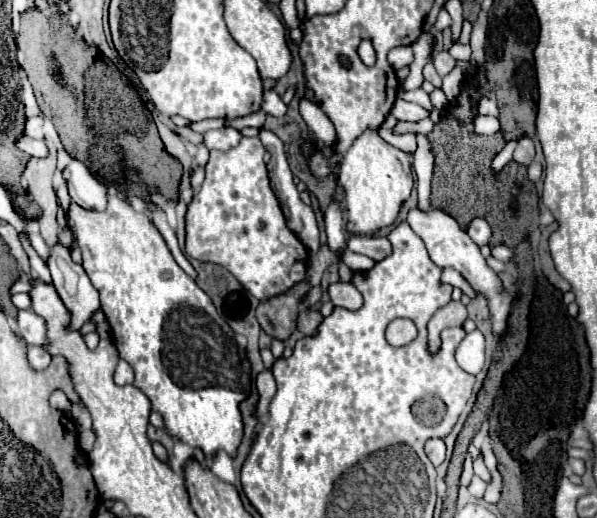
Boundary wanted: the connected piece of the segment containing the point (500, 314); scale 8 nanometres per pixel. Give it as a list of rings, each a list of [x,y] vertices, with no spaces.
[[[420,207],[410,209],[410,213],[408,213],[408,225],[424,241],[430,259],[438,267],[450,265],[450,267],[458,269],[466,277],[466,281],[474,287],[476,293],[486,295],[488,305],[490,305],[490,313],[492,313],[492,329],[500,337],[504,333],[504,329],[506,329],[506,319],[508,319],[508,311],[510,311],[510,303],[512,303],[514,295],[502,291],[502,283],[500,283],[498,275],[486,265],[486,261],[484,261],[478,245],[470,239],[470,235],[458,225],[458,221],[454,217],[450,217],[446,211],[442,211],[438,207],[430,207],[428,211],[422,211]]]

